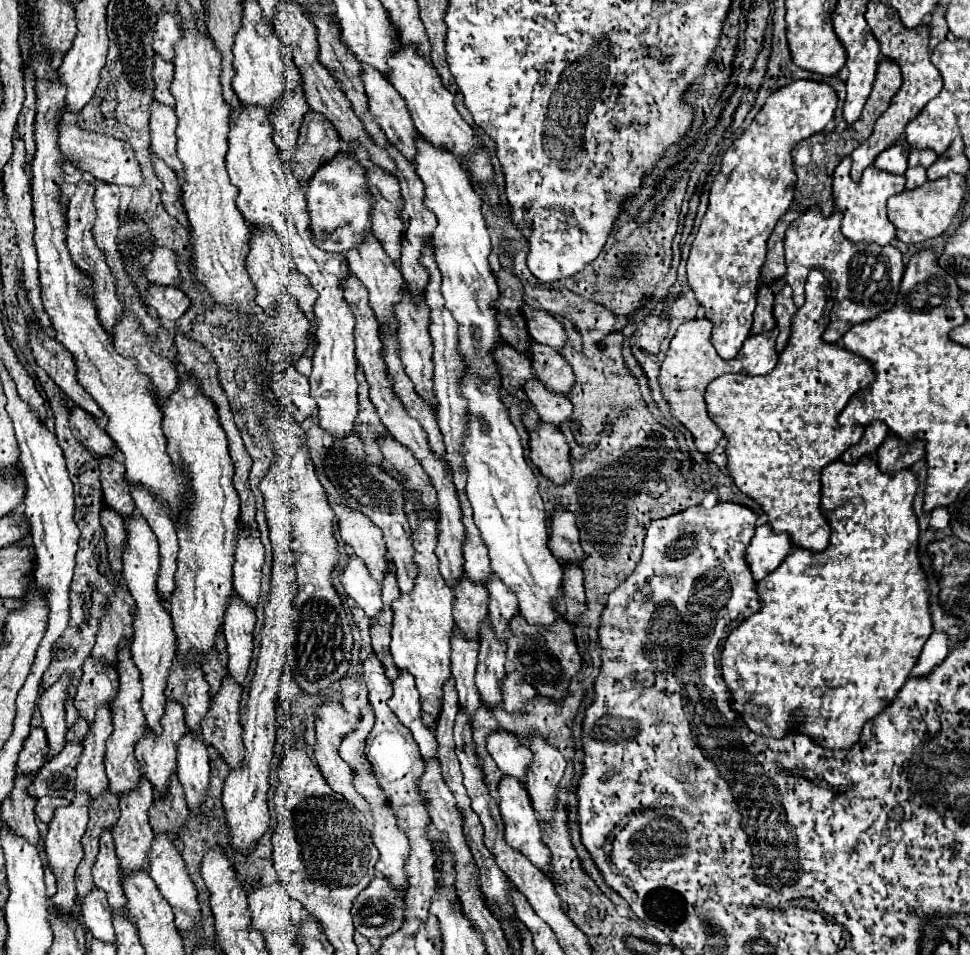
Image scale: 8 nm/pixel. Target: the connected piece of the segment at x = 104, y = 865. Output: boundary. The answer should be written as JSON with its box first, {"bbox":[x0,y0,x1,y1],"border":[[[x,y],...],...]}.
{"bbox":[92,830,126,910],"border":[[[104,830],[104,834],[100,836],[100,852],[92,868],[92,878],[94,884],[108,894],[108,904],[112,910],[126,908],[126,896],[120,886],[120,860],[116,856],[110,830]]]}

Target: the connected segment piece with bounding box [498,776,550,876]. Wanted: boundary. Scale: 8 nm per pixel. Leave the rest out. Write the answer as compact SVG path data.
M502 776L498 784L498 794L500 794L500 812L506 824L506 842L518 852L522 852L536 868L540 868L544 874L550 876L550 854L548 848L540 842L540 828L536 822L536 812L532 810L532 802L528 798L526 784L520 782L520 778Z

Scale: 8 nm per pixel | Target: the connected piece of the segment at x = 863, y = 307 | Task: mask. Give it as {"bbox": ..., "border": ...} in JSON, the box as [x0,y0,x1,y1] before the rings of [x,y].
{"bbox":[774,206,904,354],"border":[[[812,206],[808,212],[798,216],[786,230],[784,236],[784,258],[786,258],[786,284],[774,298],[774,318],[778,326],[778,338],[776,338],[776,352],[780,354],[788,342],[790,336],[790,322],[796,314],[796,306],[804,304],[804,282],[812,268],[820,268],[828,274],[830,280],[838,284],[838,296],[840,296],[840,316],[836,322],[836,334],[830,334],[826,342],[836,344],[842,334],[854,326],[868,322],[876,318],[878,314],[890,310],[896,304],[900,282],[904,274],[902,254],[894,246],[876,246],[876,244],[854,244],[848,242],[840,234],[840,212],[834,212],[832,216],[824,218],[820,216],[820,208]]]}

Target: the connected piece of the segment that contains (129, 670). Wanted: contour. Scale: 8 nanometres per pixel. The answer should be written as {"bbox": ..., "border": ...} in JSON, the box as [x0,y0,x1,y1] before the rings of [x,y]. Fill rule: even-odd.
{"bbox":[104,638,146,794],"border":[[[122,638],[120,650],[118,650],[118,678],[120,678],[120,690],[116,692],[116,698],[110,702],[112,734],[108,736],[104,764],[106,764],[106,776],[110,780],[112,792],[124,794],[124,792],[130,792],[132,788],[136,788],[136,784],[140,780],[140,766],[134,756],[134,744],[144,734],[144,724],[146,724],[146,718],[144,718],[144,712],[140,706],[142,682],[140,682],[140,672],[136,670],[132,656],[130,656],[130,638]]]}

